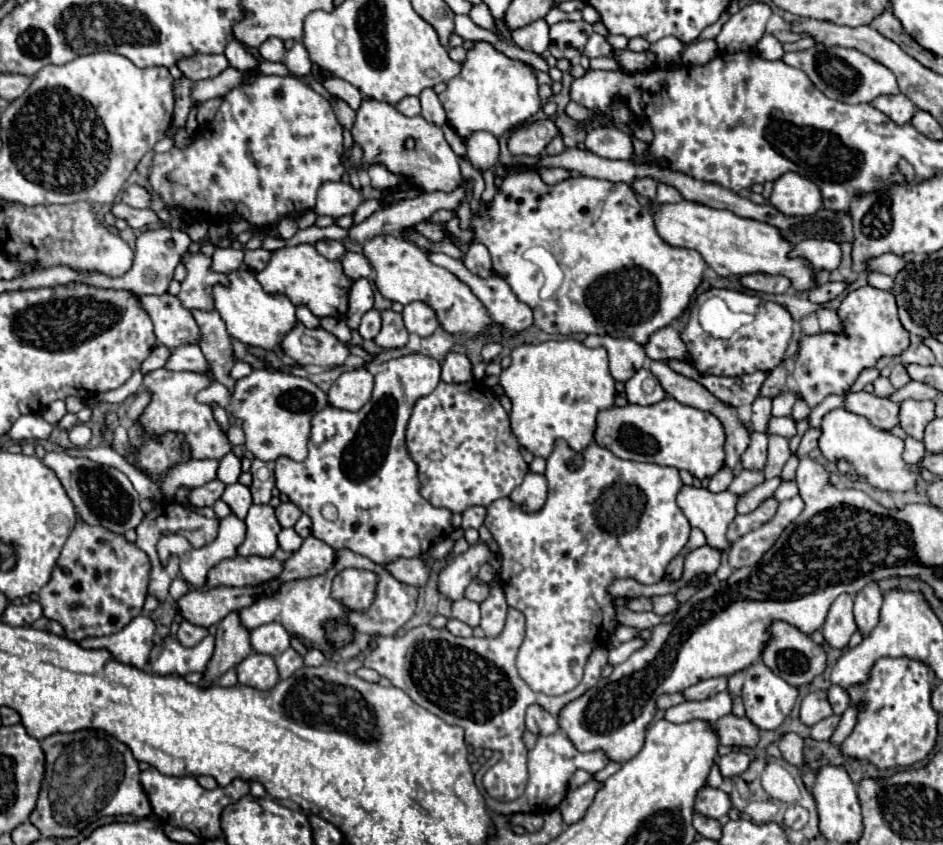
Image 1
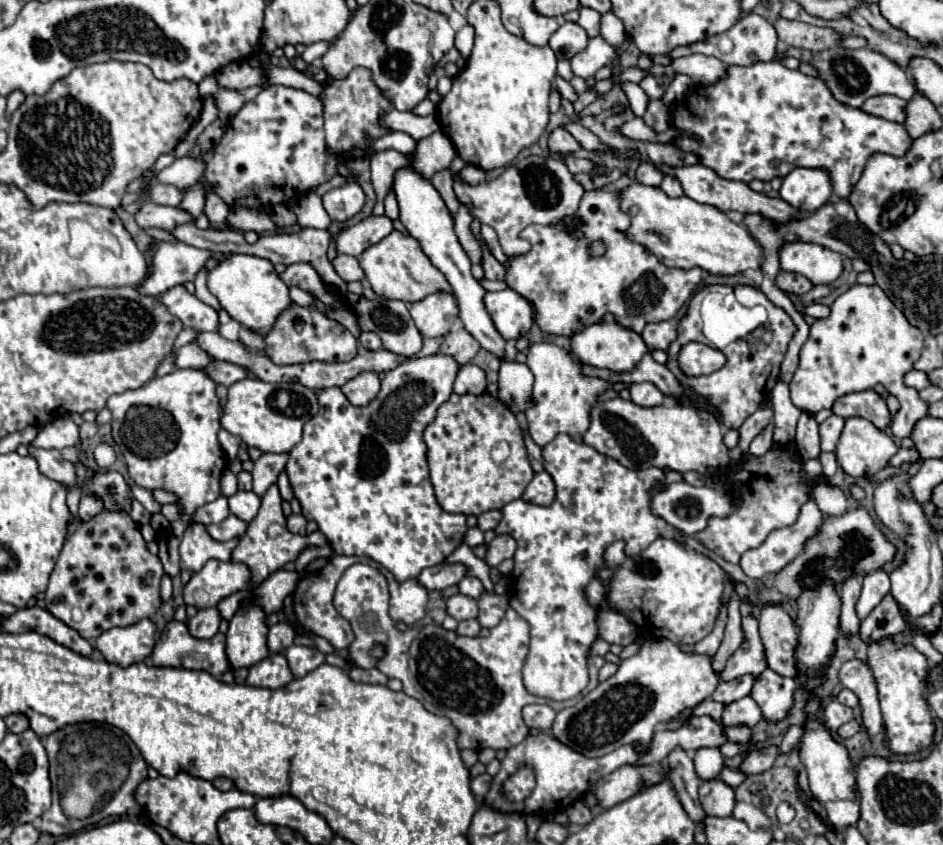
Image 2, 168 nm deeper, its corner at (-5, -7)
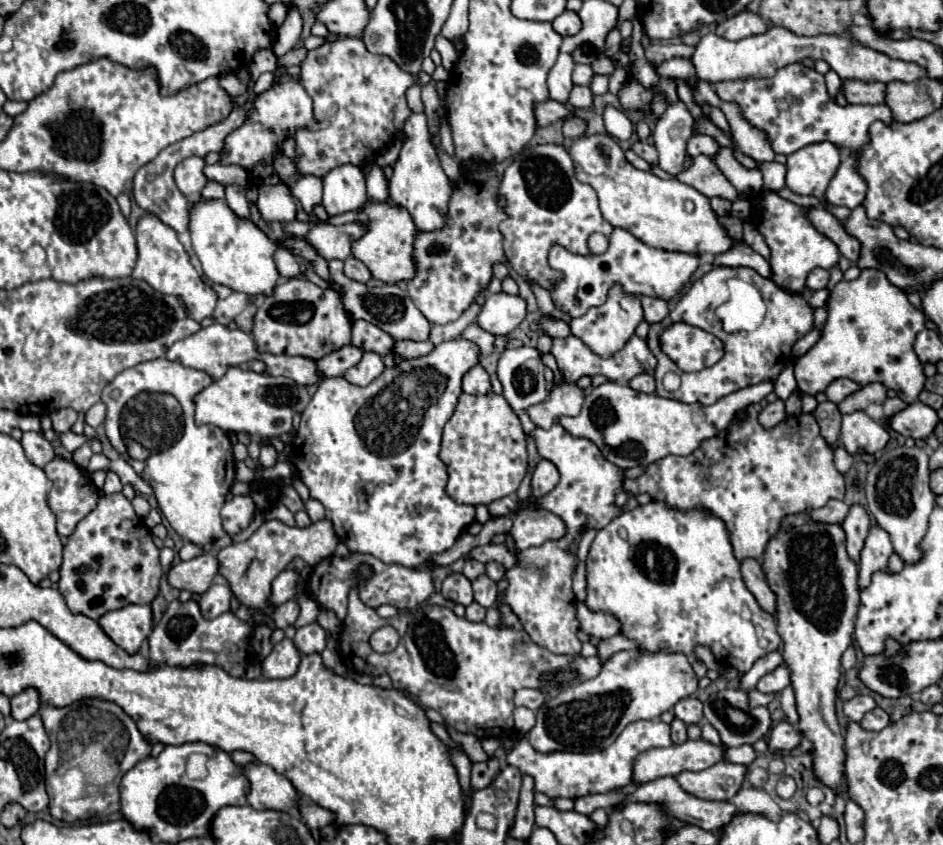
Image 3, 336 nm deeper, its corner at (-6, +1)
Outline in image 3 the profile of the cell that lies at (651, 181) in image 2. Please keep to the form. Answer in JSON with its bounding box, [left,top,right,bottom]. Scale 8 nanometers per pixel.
[632,141,658,165]

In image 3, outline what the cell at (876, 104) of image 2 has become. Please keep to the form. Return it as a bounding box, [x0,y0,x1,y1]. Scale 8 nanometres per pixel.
[840,79,886,103]

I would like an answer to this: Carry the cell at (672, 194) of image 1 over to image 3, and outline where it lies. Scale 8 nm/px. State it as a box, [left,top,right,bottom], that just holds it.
[652,101,694,175]

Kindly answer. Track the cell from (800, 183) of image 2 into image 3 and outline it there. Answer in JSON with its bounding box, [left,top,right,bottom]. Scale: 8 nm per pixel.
[786,143,840,197]

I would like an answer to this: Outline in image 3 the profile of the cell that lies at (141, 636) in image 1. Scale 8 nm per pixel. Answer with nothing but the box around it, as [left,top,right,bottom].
[98,605,152,653]

